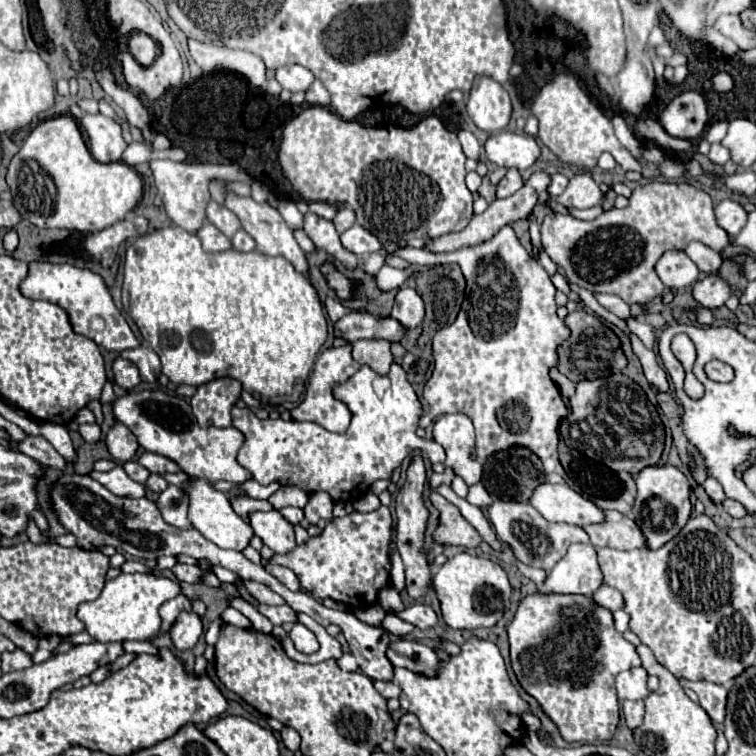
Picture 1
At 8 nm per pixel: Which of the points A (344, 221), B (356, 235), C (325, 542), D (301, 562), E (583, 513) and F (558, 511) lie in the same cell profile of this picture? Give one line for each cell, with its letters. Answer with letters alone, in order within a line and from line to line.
A
B
C D
E F

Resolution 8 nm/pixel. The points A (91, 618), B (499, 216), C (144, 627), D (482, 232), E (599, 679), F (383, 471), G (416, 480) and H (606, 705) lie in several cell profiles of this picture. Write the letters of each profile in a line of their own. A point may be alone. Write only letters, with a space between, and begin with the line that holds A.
A C
B D
E H
F
G

